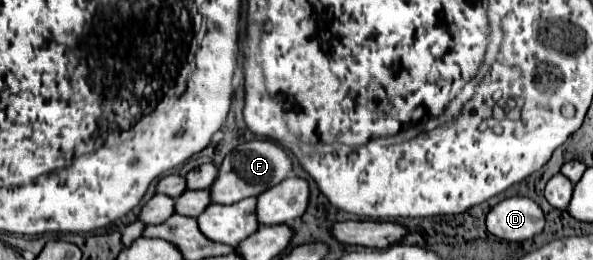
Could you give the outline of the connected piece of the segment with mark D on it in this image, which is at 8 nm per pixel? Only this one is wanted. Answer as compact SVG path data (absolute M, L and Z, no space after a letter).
M510 197L486 217L488 231L504 241L526 241L544 229L544 211L528 197Z

